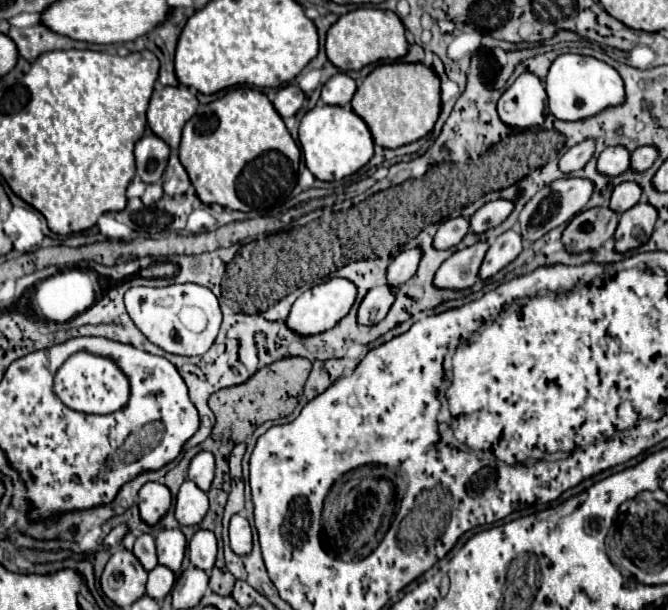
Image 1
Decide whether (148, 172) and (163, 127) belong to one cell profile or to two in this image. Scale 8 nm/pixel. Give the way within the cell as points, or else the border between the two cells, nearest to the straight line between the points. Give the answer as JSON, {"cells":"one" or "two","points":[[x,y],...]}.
{"cells":"two","points":[[148,131],[150,133],[155,134],[155,136],[161,138],[161,140],[164,140],[167,143],[167,146],[169,146],[169,148],[172,151]]}

